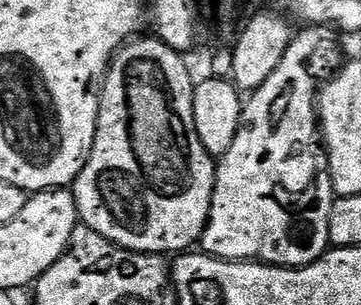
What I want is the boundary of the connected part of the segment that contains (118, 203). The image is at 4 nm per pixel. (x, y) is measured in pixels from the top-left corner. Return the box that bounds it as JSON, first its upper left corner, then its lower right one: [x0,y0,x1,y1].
[72,36,215,255]

